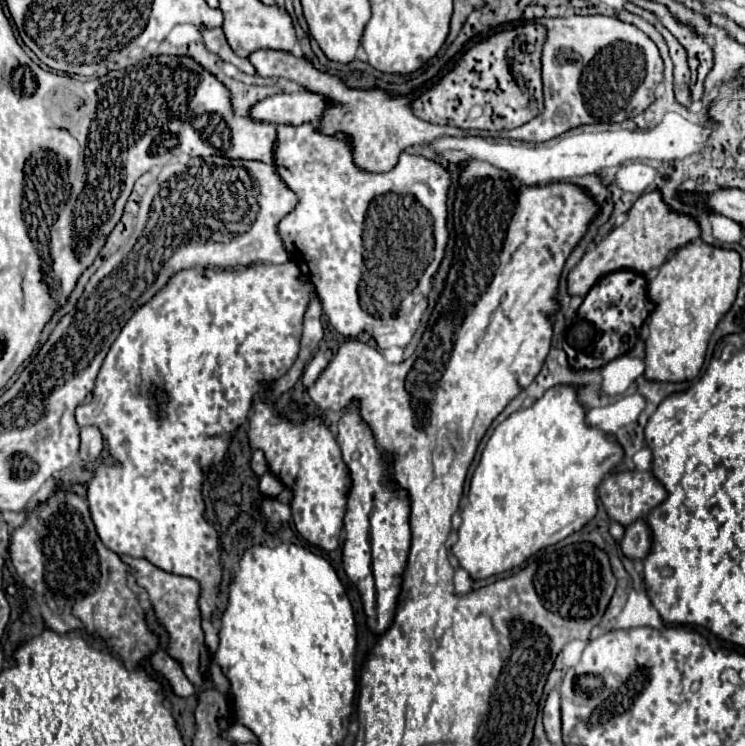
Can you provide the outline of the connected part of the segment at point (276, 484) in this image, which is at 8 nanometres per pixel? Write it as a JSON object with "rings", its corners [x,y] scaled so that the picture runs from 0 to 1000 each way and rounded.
{"rings":[[[354,634],[349,642],[349,661],[352,666],[370,666],[379,658],[379,647],[365,637],[365,634]]]}

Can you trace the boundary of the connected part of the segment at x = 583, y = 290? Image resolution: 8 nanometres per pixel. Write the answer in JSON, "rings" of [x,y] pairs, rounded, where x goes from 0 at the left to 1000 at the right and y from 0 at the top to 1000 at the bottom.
{"rings":[[[886,256],[864,259],[846,280],[846,291],[821,307],[795,336],[789,336],[781,350],[765,363],[762,369],[762,390],[765,395],[784,398],[792,385],[813,366],[830,361],[848,361],[856,366],[870,366],[878,358],[886,358],[897,342],[913,328],[921,328],[940,318],[940,302],[932,291],[921,286],[907,286],[902,277],[889,267]]]}

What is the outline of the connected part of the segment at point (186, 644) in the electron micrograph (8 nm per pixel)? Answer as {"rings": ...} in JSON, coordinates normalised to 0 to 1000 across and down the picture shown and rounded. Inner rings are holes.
{"rings":[[[164,744],[164,749],[177,760],[180,768],[185,768],[185,782],[191,787],[196,787],[201,806],[207,811],[209,827],[220,835],[220,840],[228,849],[228,878],[242,889],[244,899],[250,902],[250,908],[255,910],[258,918],[271,921],[277,913],[277,902],[279,902],[279,875],[277,875],[277,865],[274,865],[274,846],[271,846],[271,827],[268,827],[268,816],[266,816],[266,800],[268,800],[268,782],[258,773],[244,773],[244,771],[234,771],[226,765],[212,763],[209,757],[204,757],[196,749],[180,749],[180,747],[169,747]]]}

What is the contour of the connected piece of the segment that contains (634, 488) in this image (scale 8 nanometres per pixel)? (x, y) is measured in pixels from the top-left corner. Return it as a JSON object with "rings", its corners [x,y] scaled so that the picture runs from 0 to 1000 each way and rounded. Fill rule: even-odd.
{"rings":[[[840,631],[840,634],[816,637],[803,653],[803,666],[808,669],[816,693],[840,706],[854,696],[867,693],[878,680],[883,680],[897,666],[897,658],[872,631]]]}

